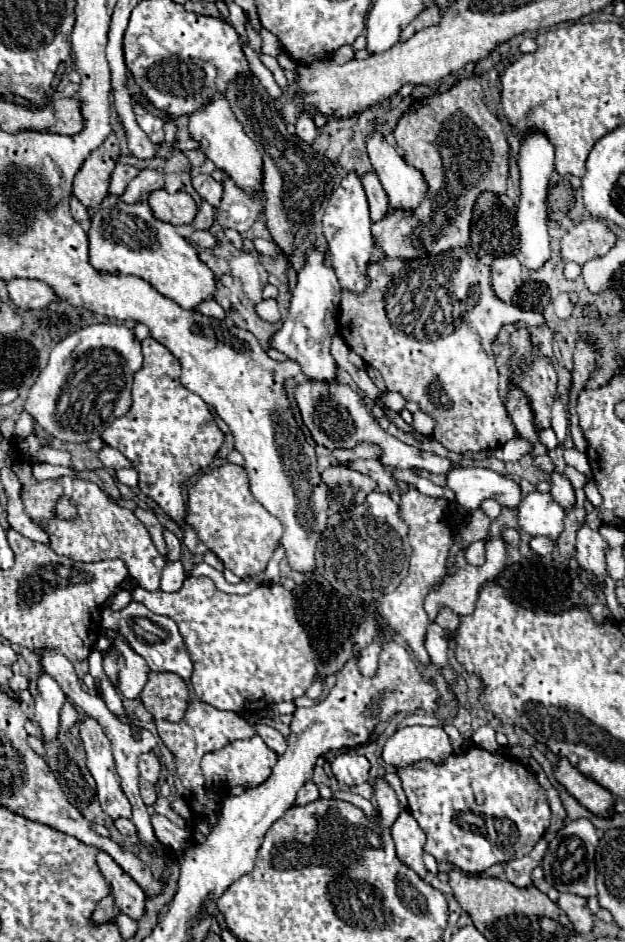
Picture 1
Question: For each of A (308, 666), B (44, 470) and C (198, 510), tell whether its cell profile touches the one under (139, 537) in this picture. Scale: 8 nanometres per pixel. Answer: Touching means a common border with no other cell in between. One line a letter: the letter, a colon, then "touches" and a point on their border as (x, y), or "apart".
A: touches (148, 590)
B: touches (48, 478)
C: apart

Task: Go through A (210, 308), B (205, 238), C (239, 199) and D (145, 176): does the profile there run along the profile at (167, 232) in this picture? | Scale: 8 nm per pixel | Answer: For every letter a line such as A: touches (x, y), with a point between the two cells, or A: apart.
A: touches (202, 302)
B: touches (191, 242)
C: apart
D: touches (132, 203)

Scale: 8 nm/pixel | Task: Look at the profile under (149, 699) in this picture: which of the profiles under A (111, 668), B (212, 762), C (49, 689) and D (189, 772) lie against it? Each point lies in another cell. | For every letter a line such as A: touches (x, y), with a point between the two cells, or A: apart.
A: apart
B: apart
C: apart
D: touches (175, 721)

